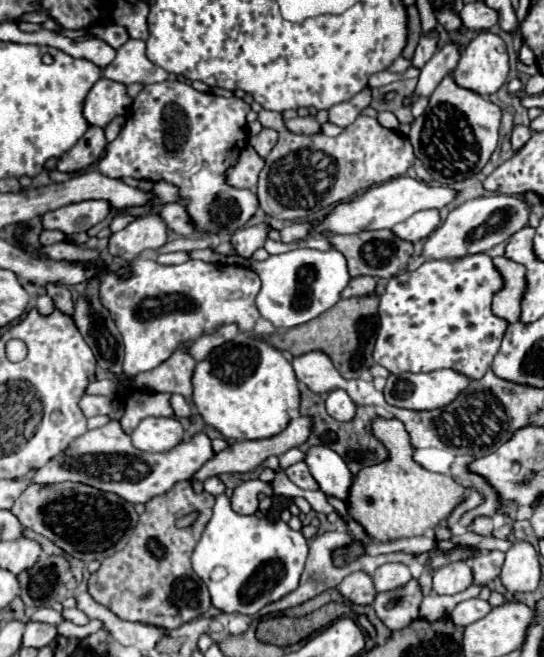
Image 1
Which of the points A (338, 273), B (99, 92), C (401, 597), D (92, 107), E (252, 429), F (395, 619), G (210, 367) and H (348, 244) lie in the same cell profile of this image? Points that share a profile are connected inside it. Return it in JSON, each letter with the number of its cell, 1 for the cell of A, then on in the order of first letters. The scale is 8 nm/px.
{"A":1,"B":2,"C":3,"D":2,"E":4,"F":3,"G":4,"H":5}

